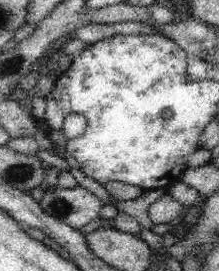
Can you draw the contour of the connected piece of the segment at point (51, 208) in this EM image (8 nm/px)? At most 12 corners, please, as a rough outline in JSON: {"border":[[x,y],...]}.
{"border":[[79,185],[54,187],[38,201],[46,215],[80,231],[102,204]]}

